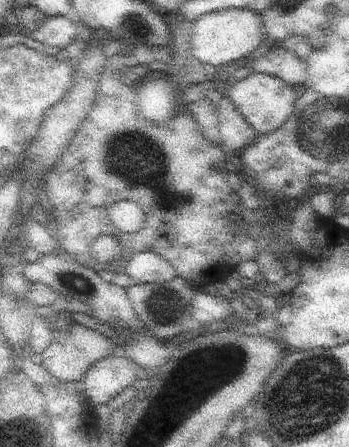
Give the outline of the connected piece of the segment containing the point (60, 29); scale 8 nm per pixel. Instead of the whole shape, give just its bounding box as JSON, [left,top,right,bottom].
[29,16,80,48]

